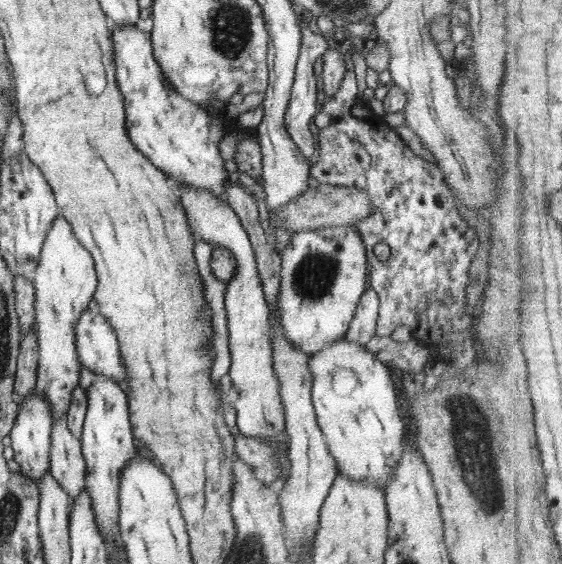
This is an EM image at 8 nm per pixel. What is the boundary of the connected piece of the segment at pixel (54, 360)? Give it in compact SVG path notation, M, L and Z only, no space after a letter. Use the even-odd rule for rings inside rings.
M57 216L45 236L37 268L31 275L35 288L36 335L39 350L35 392L49 402L53 424L68 416L73 388L79 384L81 361L75 349L74 329L81 312L89 308L89 302L97 288L94 258L77 240L69 221Z

